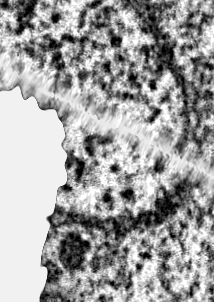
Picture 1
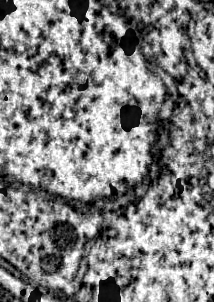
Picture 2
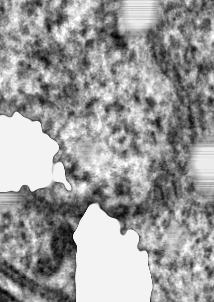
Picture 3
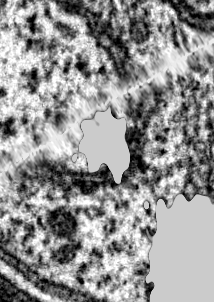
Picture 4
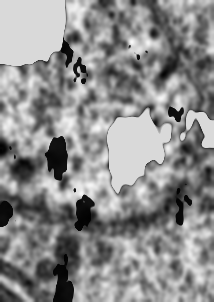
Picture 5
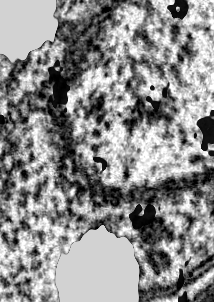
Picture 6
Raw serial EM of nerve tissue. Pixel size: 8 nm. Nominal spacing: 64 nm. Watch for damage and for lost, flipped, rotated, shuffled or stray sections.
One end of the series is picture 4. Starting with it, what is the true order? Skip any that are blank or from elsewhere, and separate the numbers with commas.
4, 6, 2, 3, 1, 5

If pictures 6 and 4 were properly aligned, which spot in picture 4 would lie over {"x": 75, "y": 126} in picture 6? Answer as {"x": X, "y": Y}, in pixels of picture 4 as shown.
{"x": 141, "y": 122}

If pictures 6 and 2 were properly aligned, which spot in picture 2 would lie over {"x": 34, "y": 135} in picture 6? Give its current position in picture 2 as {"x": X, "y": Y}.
{"x": 177, "y": 137}

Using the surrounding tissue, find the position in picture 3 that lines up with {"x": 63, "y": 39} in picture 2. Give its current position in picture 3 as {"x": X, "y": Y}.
{"x": 62, "y": 39}

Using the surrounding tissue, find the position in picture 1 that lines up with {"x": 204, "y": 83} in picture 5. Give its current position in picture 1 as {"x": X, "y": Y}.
{"x": 200, "y": 80}

